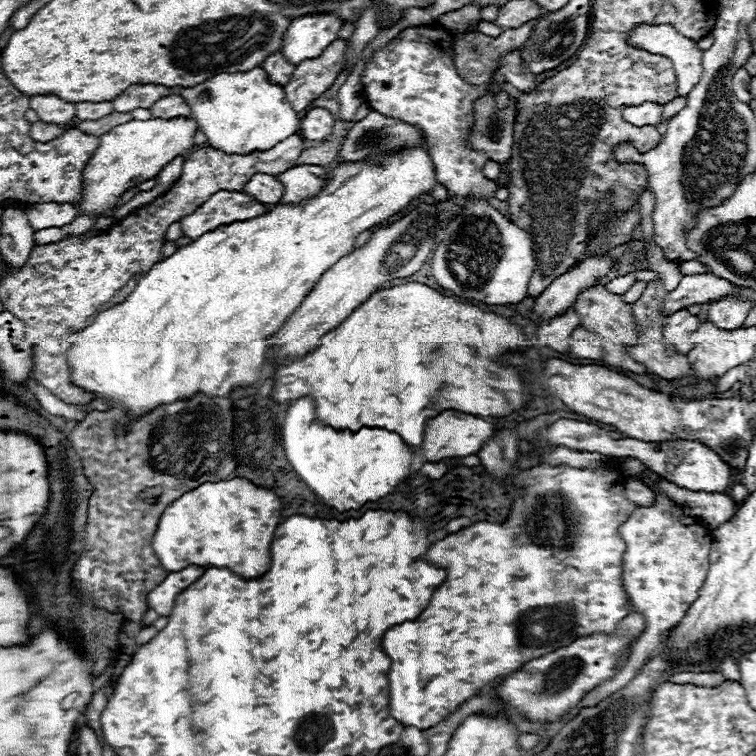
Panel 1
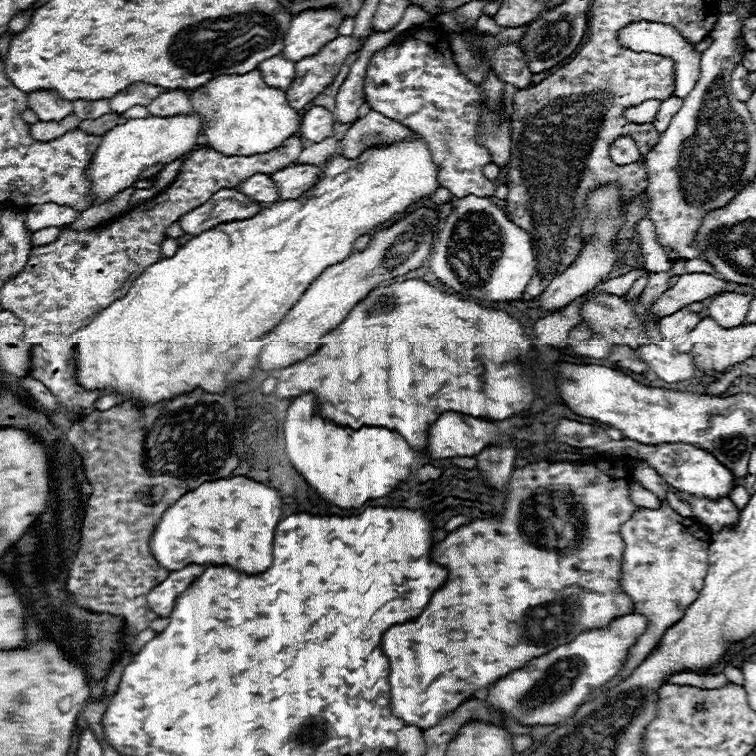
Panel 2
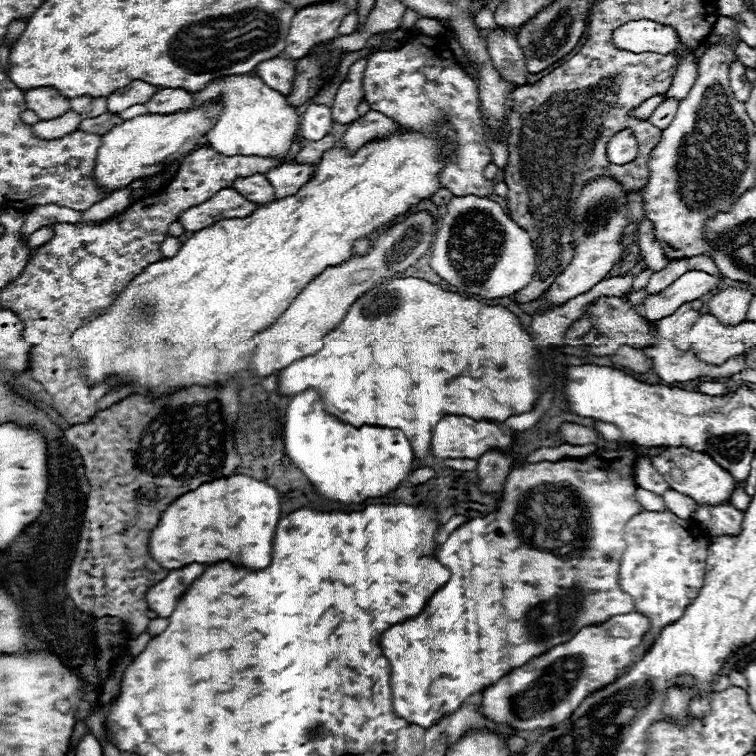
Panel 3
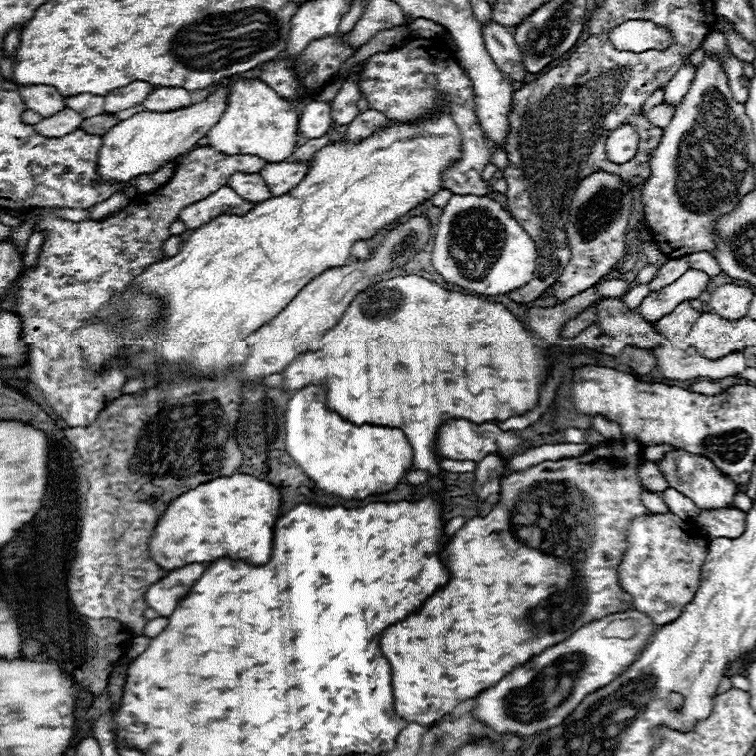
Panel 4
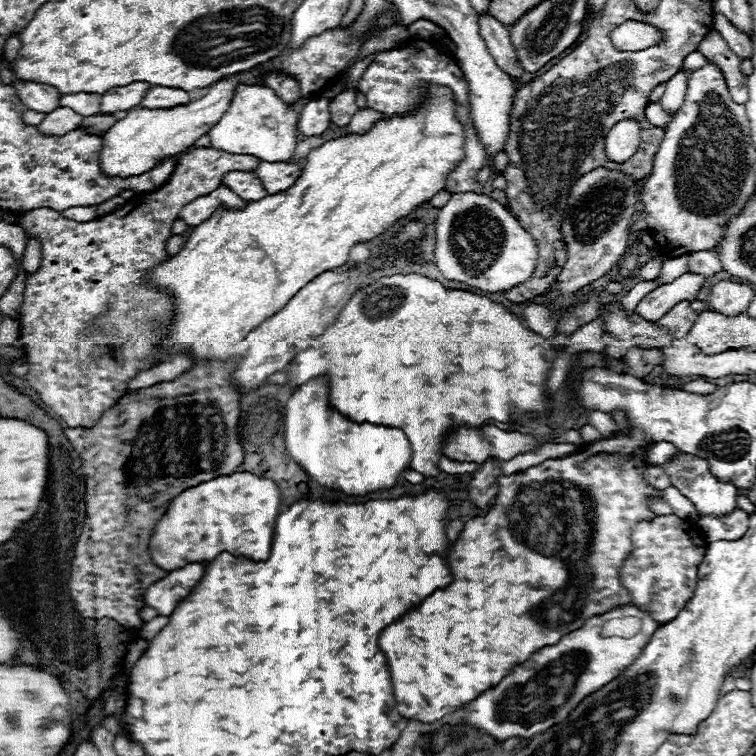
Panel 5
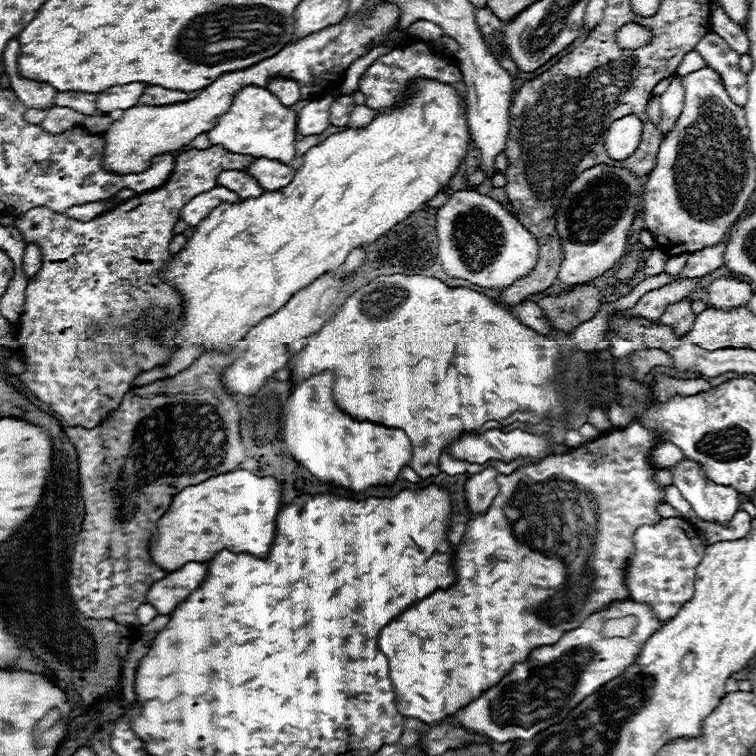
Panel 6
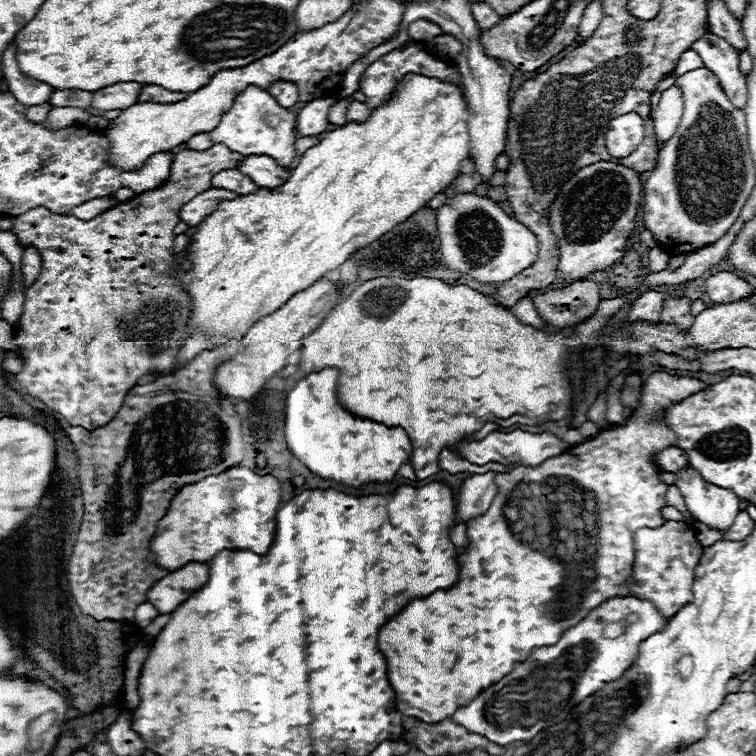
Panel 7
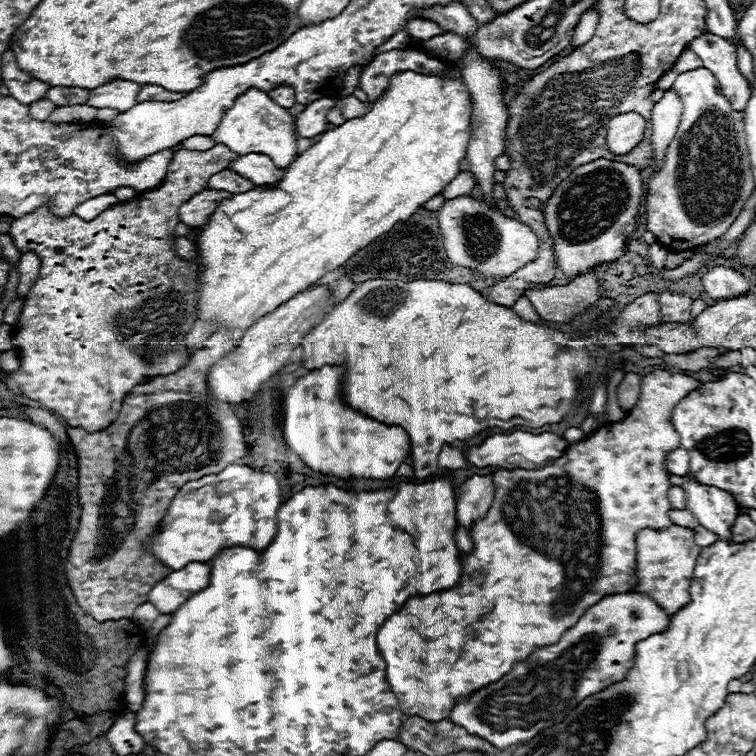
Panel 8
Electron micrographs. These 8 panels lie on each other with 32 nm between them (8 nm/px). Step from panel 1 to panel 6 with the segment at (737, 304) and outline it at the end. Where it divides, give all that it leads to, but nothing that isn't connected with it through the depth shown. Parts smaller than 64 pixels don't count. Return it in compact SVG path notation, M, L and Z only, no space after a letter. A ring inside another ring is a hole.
M718 278L708 286L710 306L720 310L730 310L738 306L746 306L754 296L750 284L738 282L734 278Z

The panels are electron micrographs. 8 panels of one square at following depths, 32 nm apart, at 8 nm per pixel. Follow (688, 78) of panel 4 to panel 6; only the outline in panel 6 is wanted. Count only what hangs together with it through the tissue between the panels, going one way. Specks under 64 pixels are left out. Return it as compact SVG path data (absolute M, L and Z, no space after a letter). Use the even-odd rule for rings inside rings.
M674 76L674 80L670 82L668 90L660 96L660 108L662 108L662 122L658 124L658 128L668 134L670 128L674 126L678 114L682 112L682 102L684 102L684 84L682 84L682 76Z

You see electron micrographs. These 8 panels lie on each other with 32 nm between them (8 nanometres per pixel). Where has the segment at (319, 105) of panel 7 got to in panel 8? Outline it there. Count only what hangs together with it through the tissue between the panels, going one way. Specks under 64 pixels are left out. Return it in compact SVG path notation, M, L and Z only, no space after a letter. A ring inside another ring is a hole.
M322 98L322 100L314 100L312 104L308 104L298 116L296 116L296 134L300 138L312 138L322 134L328 128L328 120L326 114L328 110L336 104L334 98Z

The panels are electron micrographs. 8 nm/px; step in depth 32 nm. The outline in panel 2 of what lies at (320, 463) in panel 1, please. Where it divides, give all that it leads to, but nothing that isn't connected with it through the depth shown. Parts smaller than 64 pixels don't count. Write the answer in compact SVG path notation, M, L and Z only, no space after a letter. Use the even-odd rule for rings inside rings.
M314 394L294 398L284 422L284 442L290 464L322 500L344 510L360 508L366 500L390 494L412 474L416 452L398 432L378 426L362 426L360 430L340 428L324 422L316 410L318 400Z

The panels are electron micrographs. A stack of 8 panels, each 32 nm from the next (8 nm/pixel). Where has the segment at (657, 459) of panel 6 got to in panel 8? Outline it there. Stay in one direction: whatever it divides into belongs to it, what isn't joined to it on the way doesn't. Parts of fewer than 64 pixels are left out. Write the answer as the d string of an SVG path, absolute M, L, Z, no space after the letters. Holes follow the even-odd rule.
M682 448L670 450L670 452L666 454L664 466L666 466L672 474L682 476L682 474L688 470L688 454L686 454L686 450L682 450Z

